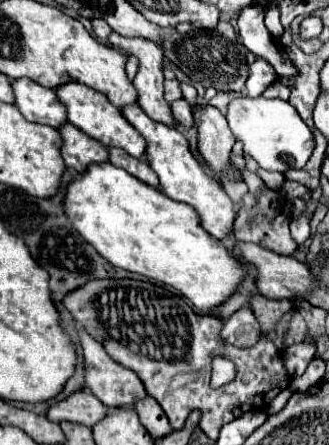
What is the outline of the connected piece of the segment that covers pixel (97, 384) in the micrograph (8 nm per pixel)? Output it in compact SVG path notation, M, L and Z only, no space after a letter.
M79 333L81 335L81 343L83 343L83 351L85 351L85 387L107 407L133 407L135 401L143 399L145 387L141 383L141 379L137 377L137 373L133 373L131 369L119 365L117 361L113 361L103 345L93 339L89 333Z

